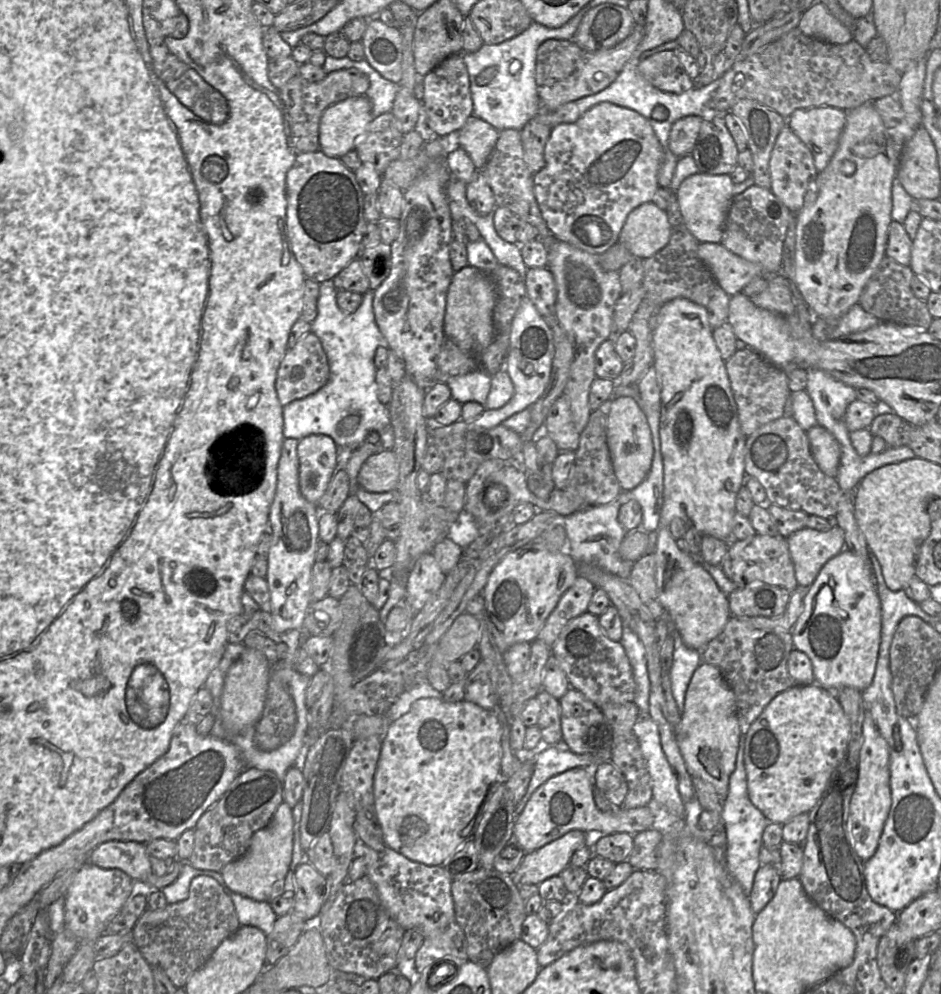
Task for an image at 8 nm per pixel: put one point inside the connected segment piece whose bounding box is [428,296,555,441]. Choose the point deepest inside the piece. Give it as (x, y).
(528, 363)

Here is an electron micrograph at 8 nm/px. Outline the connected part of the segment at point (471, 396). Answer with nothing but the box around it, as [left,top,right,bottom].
[447,371,492,405]

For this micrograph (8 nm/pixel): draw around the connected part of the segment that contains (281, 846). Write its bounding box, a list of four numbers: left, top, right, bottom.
[221,802,293,902]

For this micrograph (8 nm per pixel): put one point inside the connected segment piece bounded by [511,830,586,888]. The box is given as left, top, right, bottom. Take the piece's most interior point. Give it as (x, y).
(550, 860)

